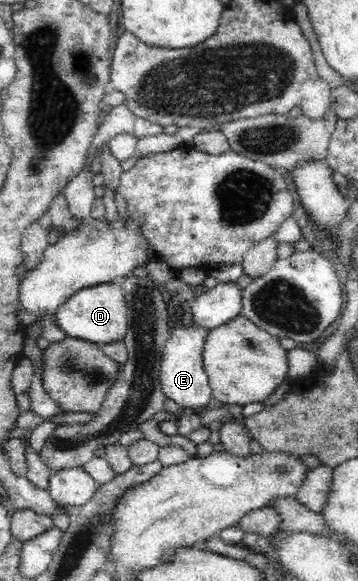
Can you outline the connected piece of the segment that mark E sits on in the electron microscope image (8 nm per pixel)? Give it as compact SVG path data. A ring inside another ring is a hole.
M182 324L173 325L172 334L162 351L160 385L163 395L191 412L201 413L214 405L211 386L209 386L202 360L204 339L208 331L209 329L193 324L189 327L182 326Z

